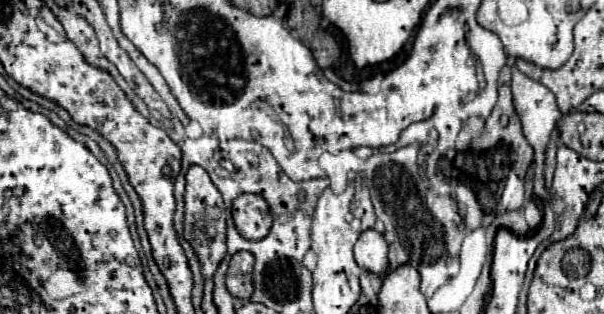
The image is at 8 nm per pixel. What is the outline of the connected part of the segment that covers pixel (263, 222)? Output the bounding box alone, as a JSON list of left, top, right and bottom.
[233,195,273,241]

